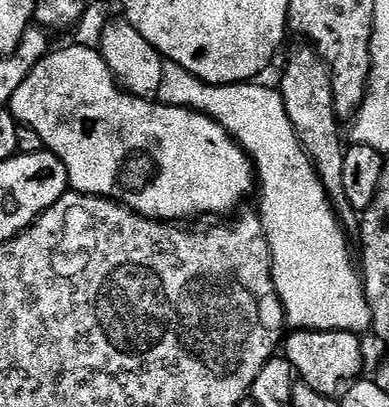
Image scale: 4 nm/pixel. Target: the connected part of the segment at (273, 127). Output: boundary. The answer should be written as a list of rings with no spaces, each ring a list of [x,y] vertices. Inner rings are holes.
[[[166,62],[163,66],[163,74],[161,75],[161,81],[159,82],[159,90],[156,94],[156,99],[160,101],[160,103],[166,104],[167,106],[175,106],[176,108],[191,108],[194,112],[202,112],[203,115],[209,116],[215,121],[219,126],[223,126],[223,130],[227,130],[230,136],[233,137],[234,140],[237,141],[238,144],[241,145],[241,149],[245,153],[248,154],[250,160],[253,161],[253,166],[255,169],[255,180],[259,185],[259,192],[261,188],[261,208],[259,207],[259,215],[261,217],[261,224],[265,228],[265,237],[267,238],[267,242],[269,243],[269,249],[271,250],[271,258],[273,259],[273,281],[275,282],[275,290],[279,294],[279,298],[281,299],[281,305],[283,306],[283,310],[285,311],[285,319],[287,321],[288,327],[293,330],[304,330],[307,332],[356,332],[358,334],[365,334],[370,331],[373,319],[371,318],[371,310],[369,309],[369,303],[367,302],[367,298],[365,297],[365,285],[363,283],[362,277],[359,275],[358,265],[355,263],[354,257],[353,260],[349,257],[349,244],[345,241],[345,236],[347,236],[346,229],[341,227],[341,222],[337,218],[336,212],[333,210],[332,204],[329,202],[329,196],[325,192],[325,187],[323,186],[323,182],[318,178],[317,171],[313,169],[313,163],[309,161],[309,155],[303,150],[303,146],[299,142],[299,138],[295,134],[295,130],[291,126],[291,118],[287,118],[287,110],[283,106],[283,98],[281,97],[280,91],[276,87],[268,88],[265,84],[257,84],[261,82],[246,82],[243,84],[206,84],[204,80],[200,80],[195,74],[191,74],[187,70],[183,70],[183,66],[179,66],[178,64],[171,64]]]

